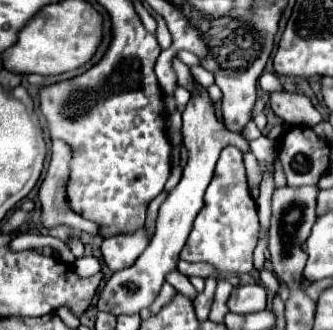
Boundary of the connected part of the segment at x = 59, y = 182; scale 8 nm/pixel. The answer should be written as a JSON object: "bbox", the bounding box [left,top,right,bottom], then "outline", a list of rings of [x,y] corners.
{"bbox":[37,141,97,235],"outline":[[[53,141],[49,169],[37,193],[37,203],[41,207],[41,225],[45,229],[55,229],[65,225],[95,235],[97,225],[69,211],[65,201],[65,175],[69,175],[69,147],[63,141]]]}

